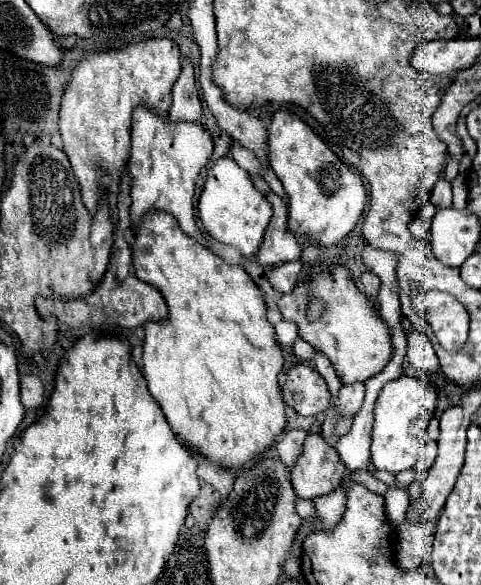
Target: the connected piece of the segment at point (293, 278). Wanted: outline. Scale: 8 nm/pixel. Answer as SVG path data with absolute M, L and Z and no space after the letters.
M289 262L289 264L281 264L277 268L273 268L269 272L269 280L273 284L275 290L279 292L291 292L295 282L297 282L297 276L301 272L301 262Z

